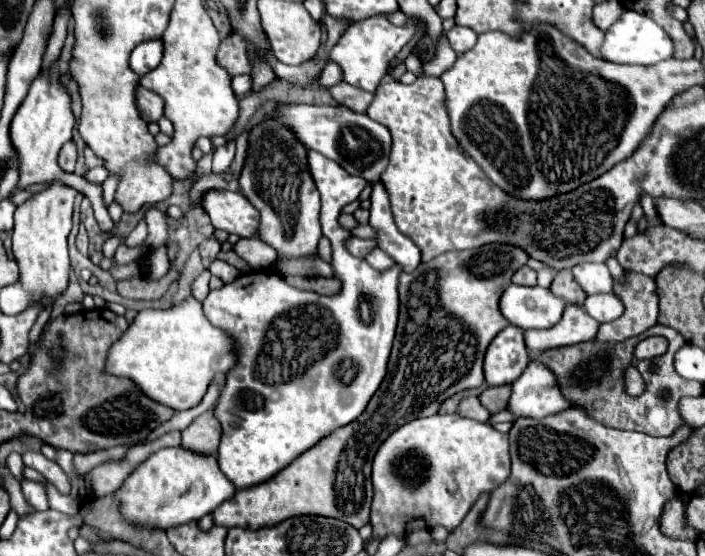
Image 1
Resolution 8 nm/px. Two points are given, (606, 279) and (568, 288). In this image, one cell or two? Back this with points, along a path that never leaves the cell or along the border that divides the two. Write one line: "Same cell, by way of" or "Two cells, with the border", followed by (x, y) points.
Two cells, with the border (569, 269), (571, 275), (573, 276), (573, 279), (576, 280), (576, 282), (578, 282), (578, 284), (582, 287), (582, 290), (587, 295)

